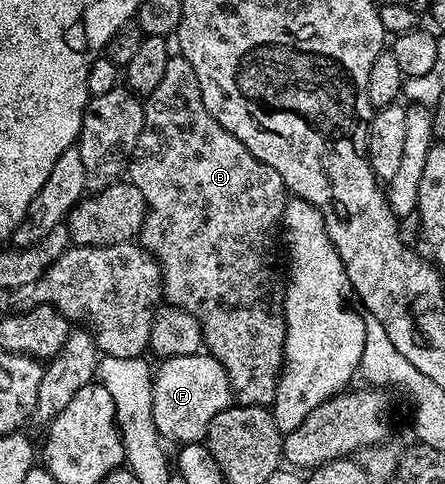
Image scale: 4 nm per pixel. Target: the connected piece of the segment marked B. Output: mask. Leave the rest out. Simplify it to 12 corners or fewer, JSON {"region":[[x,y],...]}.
{"region":[[171,55],[128,165],[238,404],[286,346],[285,182]]}

